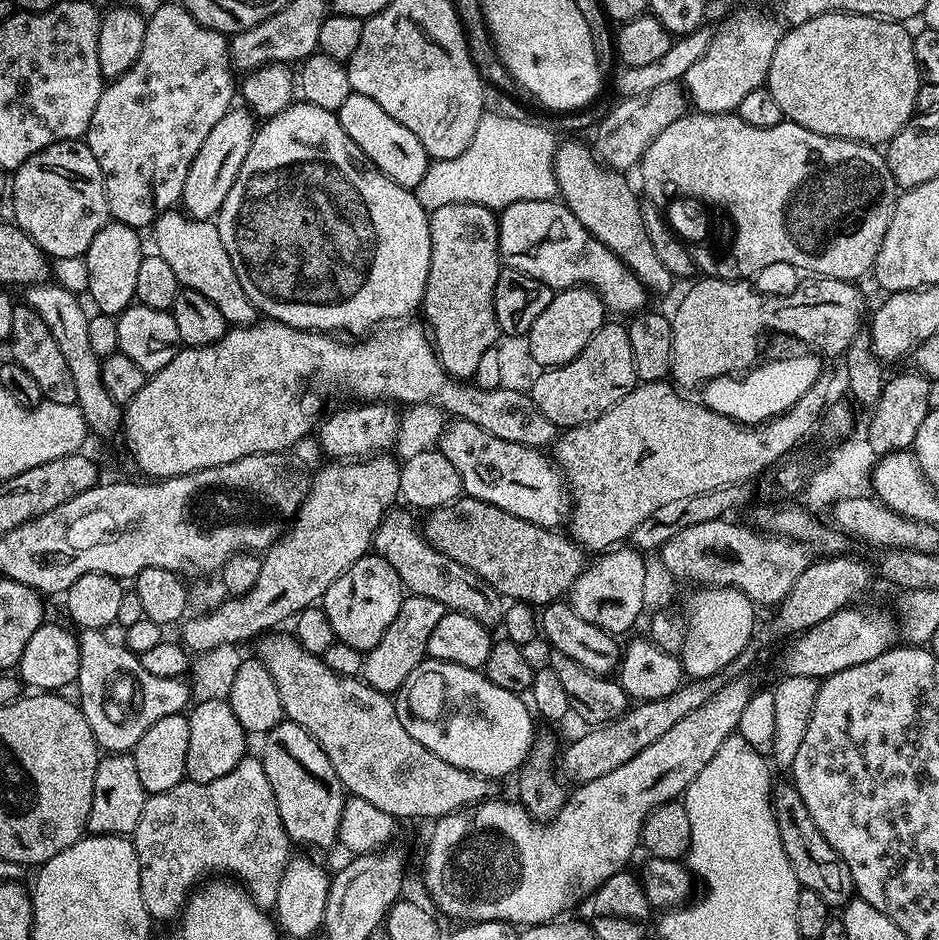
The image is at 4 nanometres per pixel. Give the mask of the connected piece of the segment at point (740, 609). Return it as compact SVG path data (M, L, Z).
M704 586L688 600L688 614L686 613L687 632L685 634L682 651L682 663L685 673L697 680L705 680L722 671L742 650L752 638L757 627L757 605L750 597L742 594L736 588L717 588Z

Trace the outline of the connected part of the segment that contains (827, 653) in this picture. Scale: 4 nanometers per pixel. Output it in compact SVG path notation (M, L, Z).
M849 606L838 610L826 622L818 622L818 626L810 626L806 631L801 632L791 641L793 643L785 650L780 658L781 677L785 676L805 676L814 681L830 674L838 674L838 670L850 670L850 666L862 666L862 662L870 662L870 658L878 658L890 647L893 647L898 640L898 622L892 618L891 614L878 608L856 608L860 606Z

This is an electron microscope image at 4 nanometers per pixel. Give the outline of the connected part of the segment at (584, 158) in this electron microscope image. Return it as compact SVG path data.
M568 140L565 144L563 141L557 147L554 172L559 199L571 210L574 218L578 218L578 222L582 222L582 226L586 226L586 230L590 230L590 234L594 234L594 238L598 238L598 242L602 242L602 246L609 248L644 283L645 289L651 290L653 293L655 293L654 291L670 291L674 284L674 277L670 274L670 270L666 270L666 266L662 266L658 253L654 250L654 242L650 242L650 238L646 234L642 200L638 192L638 197L636 197L635 190L628 185L629 177L623 172L615 171L601 164L595 151L589 145L587 148L586 145L579 144L576 140Z

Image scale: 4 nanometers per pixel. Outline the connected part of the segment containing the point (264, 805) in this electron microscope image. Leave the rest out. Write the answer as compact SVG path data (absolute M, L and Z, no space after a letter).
M256 754L245 755L230 774L222 774L222 778L214 778L214 782L199 784L185 778L170 790L151 793L142 806L142 818L138 818L134 843L140 863L142 902L146 902L146 910L156 922L175 921L197 885L213 874L227 874L243 882L258 907L275 909L278 882L282 882L282 874L290 859L290 841L278 814L278 802Z

